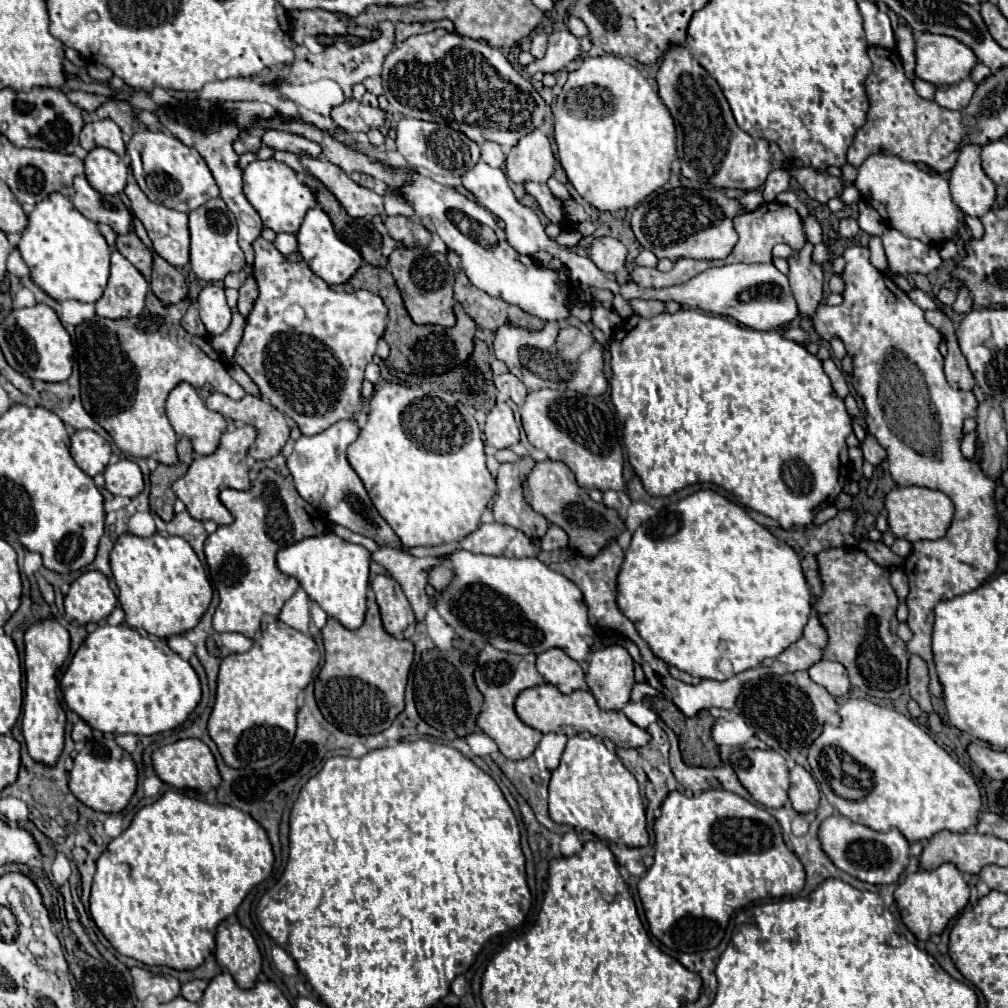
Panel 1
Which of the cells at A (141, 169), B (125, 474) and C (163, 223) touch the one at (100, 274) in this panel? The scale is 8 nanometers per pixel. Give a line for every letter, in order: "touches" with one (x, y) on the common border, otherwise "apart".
A: apart
B: apart
C: apart

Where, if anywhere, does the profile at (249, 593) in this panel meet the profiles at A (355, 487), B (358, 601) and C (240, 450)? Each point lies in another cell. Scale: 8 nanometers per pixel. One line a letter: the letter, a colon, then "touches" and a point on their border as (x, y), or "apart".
A: touches (305, 499)
B: touches (289, 545)
C: touches (226, 506)

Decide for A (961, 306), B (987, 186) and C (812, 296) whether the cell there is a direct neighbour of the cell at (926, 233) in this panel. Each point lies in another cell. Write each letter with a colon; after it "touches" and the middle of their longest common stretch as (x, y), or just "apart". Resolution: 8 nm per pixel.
A: apart
B: touches (950, 192)
C: apart

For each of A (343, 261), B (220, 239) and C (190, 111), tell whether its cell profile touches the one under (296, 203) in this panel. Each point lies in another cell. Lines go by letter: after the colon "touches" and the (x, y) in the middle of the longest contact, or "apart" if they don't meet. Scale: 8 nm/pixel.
A: touches (304, 218)
B: apart
C: touches (249, 201)

